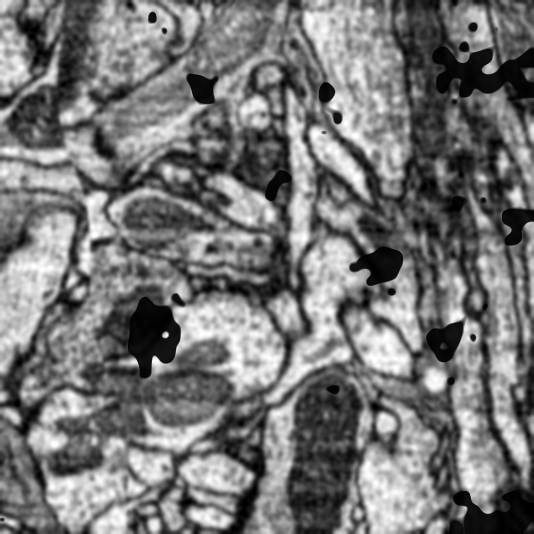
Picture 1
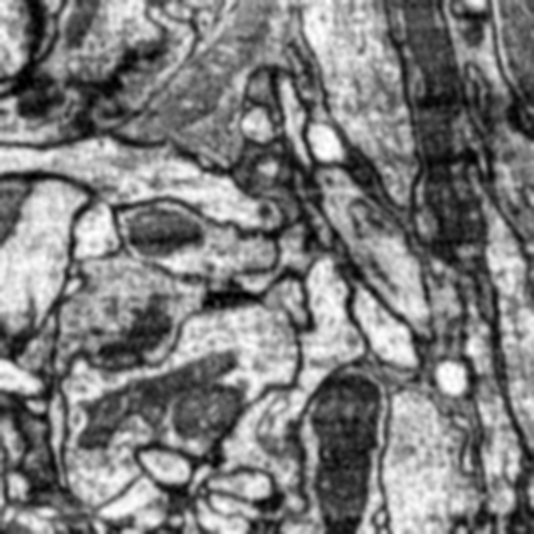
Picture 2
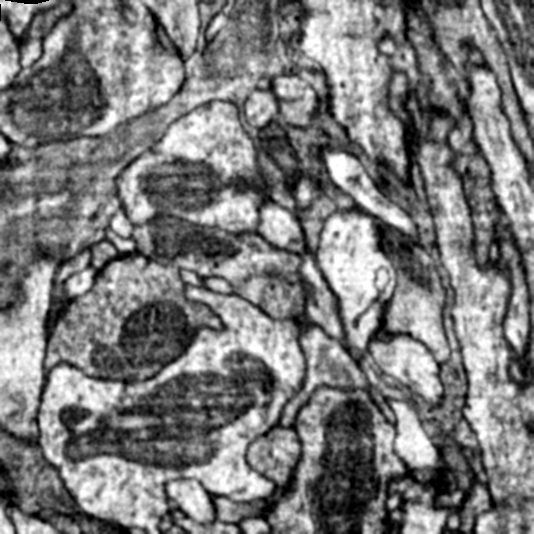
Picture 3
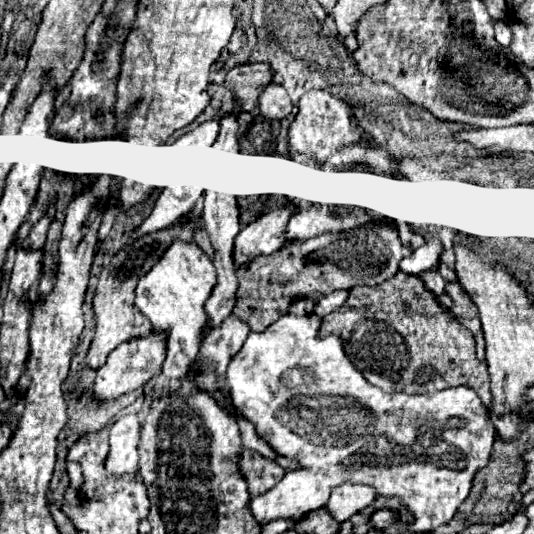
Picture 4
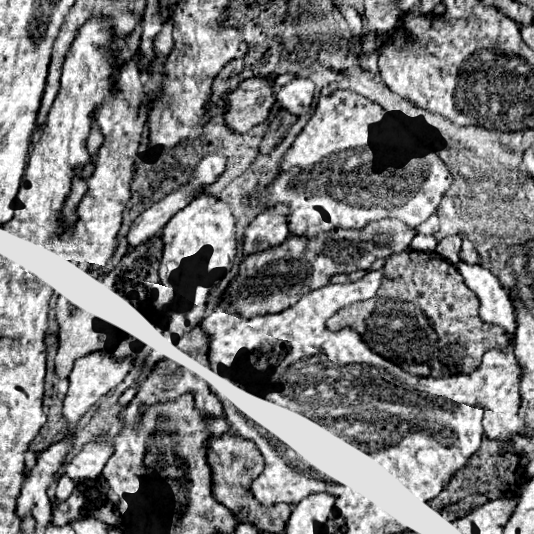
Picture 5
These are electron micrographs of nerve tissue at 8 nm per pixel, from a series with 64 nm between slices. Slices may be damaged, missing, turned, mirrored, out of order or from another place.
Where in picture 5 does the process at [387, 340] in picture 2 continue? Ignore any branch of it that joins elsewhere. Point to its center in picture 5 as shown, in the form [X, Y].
[93, 376]

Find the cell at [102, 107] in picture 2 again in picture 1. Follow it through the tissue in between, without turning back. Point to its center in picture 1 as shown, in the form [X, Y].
[190, 19]

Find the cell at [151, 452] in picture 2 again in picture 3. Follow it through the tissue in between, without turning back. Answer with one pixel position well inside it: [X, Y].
[193, 499]

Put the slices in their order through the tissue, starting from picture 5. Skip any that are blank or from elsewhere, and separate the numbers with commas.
5, 3, 4, 1, 2

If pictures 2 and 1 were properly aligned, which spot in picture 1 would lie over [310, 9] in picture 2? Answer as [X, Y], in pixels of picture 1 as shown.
[313, 5]

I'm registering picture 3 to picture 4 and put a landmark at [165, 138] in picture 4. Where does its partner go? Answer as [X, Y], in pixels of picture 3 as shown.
[370, 155]

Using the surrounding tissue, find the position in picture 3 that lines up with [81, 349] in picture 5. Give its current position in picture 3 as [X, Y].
[426, 340]

